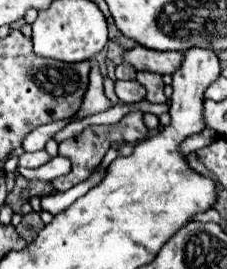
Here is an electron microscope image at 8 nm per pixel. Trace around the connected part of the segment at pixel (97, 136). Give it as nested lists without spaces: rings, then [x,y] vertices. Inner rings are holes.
[[[140,111],[128,113],[116,125],[92,125],[92,127],[86,127],[78,137],[72,137],[72,139],[66,139],[66,141],[60,143],[58,153],[64,155],[64,157],[68,157],[72,161],[72,171],[68,175],[64,175],[64,177],[54,179],[52,181],[54,187],[58,191],[72,189],[74,185],[82,183],[84,179],[88,179],[92,175],[92,169],[102,161],[102,157],[106,155],[108,147],[112,147],[112,145],[124,145],[124,143],[138,143],[142,139],[144,139],[144,131],[142,131],[142,113]]]

